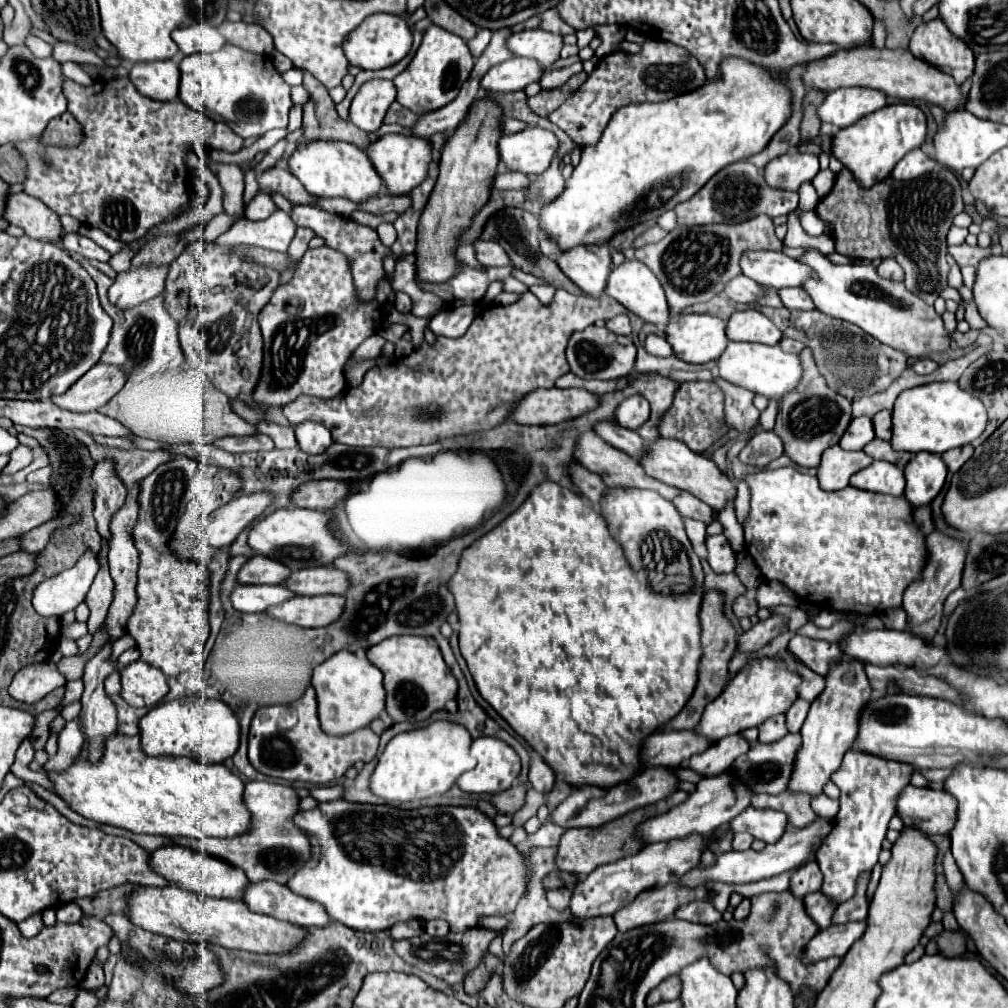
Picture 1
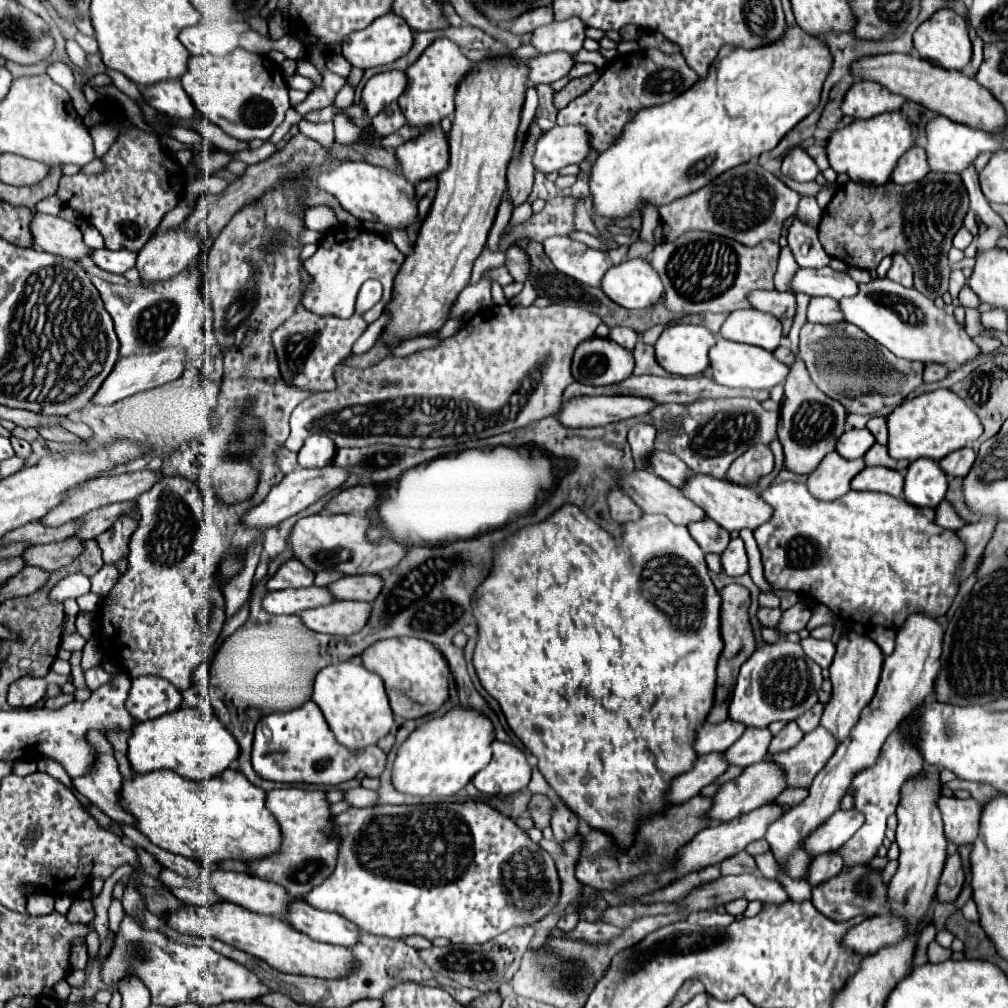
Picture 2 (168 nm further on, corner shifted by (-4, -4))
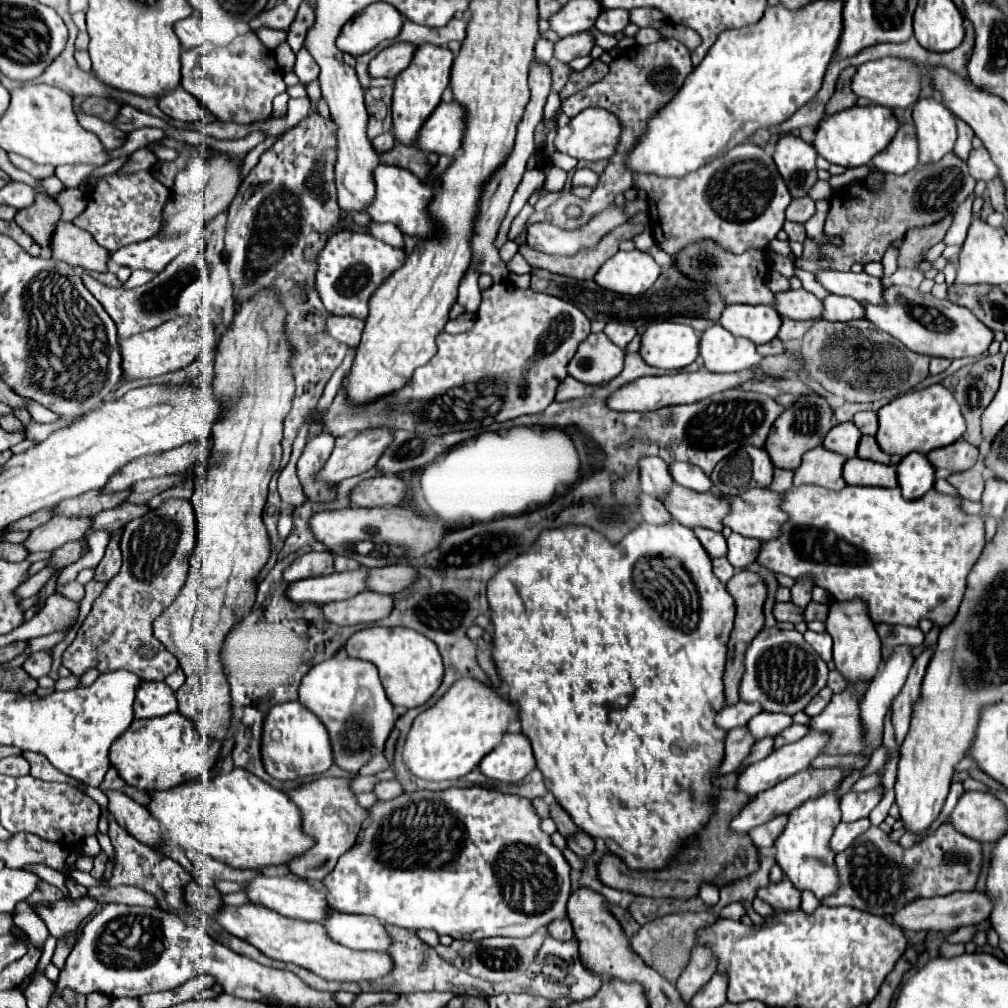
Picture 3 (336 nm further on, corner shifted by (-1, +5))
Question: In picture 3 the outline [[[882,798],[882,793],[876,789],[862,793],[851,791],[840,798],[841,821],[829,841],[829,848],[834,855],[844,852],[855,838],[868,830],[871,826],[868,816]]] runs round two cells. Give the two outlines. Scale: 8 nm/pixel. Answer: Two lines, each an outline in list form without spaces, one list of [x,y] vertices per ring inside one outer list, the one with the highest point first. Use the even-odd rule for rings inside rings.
[[[876,789],[862,793],[851,791],[844,794],[839,803],[841,821],[843,823],[857,822],[861,818],[868,817],[882,798],[882,793]]]
[[[868,817],[861,818],[857,822],[843,823],[840,821],[829,841],[831,852],[834,855],[844,852],[846,848],[854,843],[854,839],[866,832],[870,826],[871,823]]]

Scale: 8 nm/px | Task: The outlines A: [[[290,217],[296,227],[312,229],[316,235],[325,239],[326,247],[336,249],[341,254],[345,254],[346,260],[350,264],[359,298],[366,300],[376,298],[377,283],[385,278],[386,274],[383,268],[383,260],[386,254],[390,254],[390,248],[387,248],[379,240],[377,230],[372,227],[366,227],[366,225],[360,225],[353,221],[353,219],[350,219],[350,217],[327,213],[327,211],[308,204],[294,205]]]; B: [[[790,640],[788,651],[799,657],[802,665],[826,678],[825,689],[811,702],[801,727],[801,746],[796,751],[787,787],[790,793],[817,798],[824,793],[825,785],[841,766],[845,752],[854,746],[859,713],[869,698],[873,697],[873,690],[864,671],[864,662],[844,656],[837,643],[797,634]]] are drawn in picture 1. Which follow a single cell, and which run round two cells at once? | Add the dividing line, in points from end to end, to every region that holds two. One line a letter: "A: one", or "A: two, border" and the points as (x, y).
A: one
B: two, border (844, 656), (830, 667), (826, 677)

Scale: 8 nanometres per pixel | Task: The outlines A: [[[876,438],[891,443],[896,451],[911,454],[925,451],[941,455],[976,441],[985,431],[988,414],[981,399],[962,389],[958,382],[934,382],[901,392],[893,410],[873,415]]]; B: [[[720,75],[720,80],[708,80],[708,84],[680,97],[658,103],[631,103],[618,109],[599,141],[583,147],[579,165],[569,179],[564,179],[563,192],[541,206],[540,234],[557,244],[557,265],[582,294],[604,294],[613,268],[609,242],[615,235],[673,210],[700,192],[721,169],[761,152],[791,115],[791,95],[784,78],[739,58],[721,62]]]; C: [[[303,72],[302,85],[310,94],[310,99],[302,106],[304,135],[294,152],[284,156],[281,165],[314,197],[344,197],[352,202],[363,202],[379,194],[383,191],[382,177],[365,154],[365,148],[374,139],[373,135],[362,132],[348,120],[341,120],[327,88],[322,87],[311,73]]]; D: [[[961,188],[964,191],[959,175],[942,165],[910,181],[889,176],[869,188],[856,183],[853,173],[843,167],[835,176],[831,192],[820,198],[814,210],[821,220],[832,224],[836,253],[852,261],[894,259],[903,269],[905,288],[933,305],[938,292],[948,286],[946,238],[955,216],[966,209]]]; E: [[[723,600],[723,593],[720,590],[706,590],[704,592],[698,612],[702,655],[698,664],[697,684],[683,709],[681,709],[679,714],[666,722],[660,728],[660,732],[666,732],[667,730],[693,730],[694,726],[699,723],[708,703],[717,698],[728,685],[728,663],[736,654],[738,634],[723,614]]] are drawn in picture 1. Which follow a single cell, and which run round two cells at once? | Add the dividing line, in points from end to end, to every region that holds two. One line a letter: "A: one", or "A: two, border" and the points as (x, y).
A: two, border (892, 410), (892, 436), (890, 441)
B: two, border (608, 244), (578, 244), (558, 252)
C: two, border (303, 138), (344, 140), (364, 150)
D: one
E: one

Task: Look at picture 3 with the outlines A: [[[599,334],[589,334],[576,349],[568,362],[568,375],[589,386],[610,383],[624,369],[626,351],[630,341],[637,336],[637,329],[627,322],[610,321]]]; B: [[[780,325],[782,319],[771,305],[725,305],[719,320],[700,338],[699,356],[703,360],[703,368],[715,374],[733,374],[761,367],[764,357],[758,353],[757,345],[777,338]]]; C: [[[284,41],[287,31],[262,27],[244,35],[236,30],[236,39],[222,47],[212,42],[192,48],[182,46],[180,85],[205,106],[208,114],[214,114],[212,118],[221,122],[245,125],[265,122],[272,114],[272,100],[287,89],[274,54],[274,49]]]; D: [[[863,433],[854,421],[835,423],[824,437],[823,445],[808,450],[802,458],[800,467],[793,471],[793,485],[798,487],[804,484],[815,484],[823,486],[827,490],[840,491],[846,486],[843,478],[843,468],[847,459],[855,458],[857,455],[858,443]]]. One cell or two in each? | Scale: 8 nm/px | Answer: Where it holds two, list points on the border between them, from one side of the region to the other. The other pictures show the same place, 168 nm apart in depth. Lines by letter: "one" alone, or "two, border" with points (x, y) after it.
A: two, border (604, 331), (603, 333), (611, 341), (624, 349)
B: two, border (716, 322), (735, 335), (749, 338), (756, 345)
C: two, border (255, 31), (255, 35), (273, 51)
D: two, border (822, 445), (843, 454), (847, 458)

